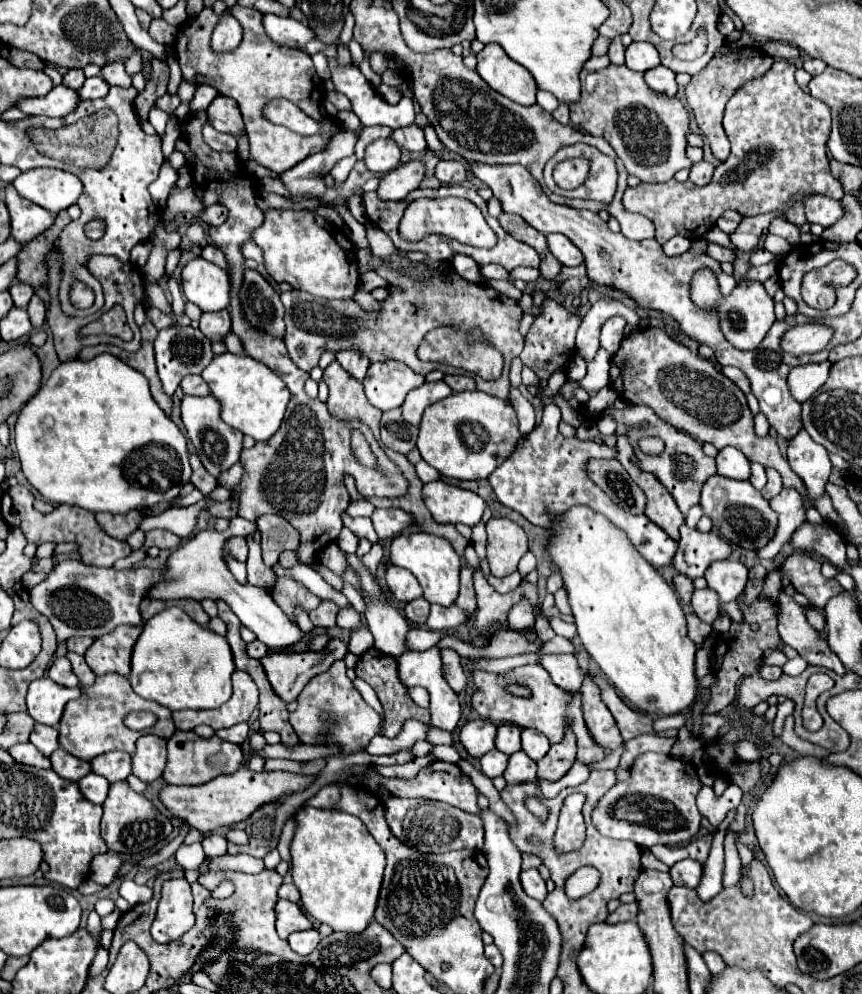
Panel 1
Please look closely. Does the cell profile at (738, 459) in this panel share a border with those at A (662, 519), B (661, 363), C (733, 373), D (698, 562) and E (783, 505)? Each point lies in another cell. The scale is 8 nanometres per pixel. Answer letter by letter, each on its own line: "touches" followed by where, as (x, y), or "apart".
A: apart
B: touches (739, 450)
C: apart
D: apart
E: apart

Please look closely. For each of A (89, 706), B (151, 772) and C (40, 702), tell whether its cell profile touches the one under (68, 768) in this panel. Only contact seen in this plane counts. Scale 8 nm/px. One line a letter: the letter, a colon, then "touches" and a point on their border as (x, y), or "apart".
A: touches (73, 754)
B: apart
C: apart

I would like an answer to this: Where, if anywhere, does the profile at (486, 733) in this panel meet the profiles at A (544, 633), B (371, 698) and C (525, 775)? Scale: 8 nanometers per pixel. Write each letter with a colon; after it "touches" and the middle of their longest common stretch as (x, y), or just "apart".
A: apart
B: apart
C: apart

